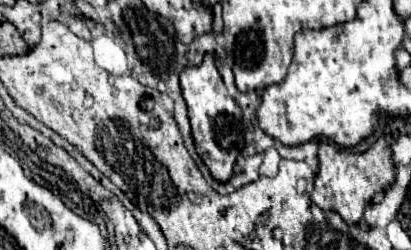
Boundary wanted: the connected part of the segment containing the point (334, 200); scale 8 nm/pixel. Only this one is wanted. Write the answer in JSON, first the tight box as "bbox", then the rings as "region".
{"bbox":[311,134,395,224],"region":[[[385,134],[369,150],[359,154],[337,150],[339,146],[333,142],[319,142],[319,170],[315,174],[315,188],[311,192],[311,200],[323,210],[339,212],[339,216],[343,216],[347,224],[359,222],[373,194],[387,190],[395,182],[395,164],[391,158],[389,144],[391,140],[393,138]]]}

